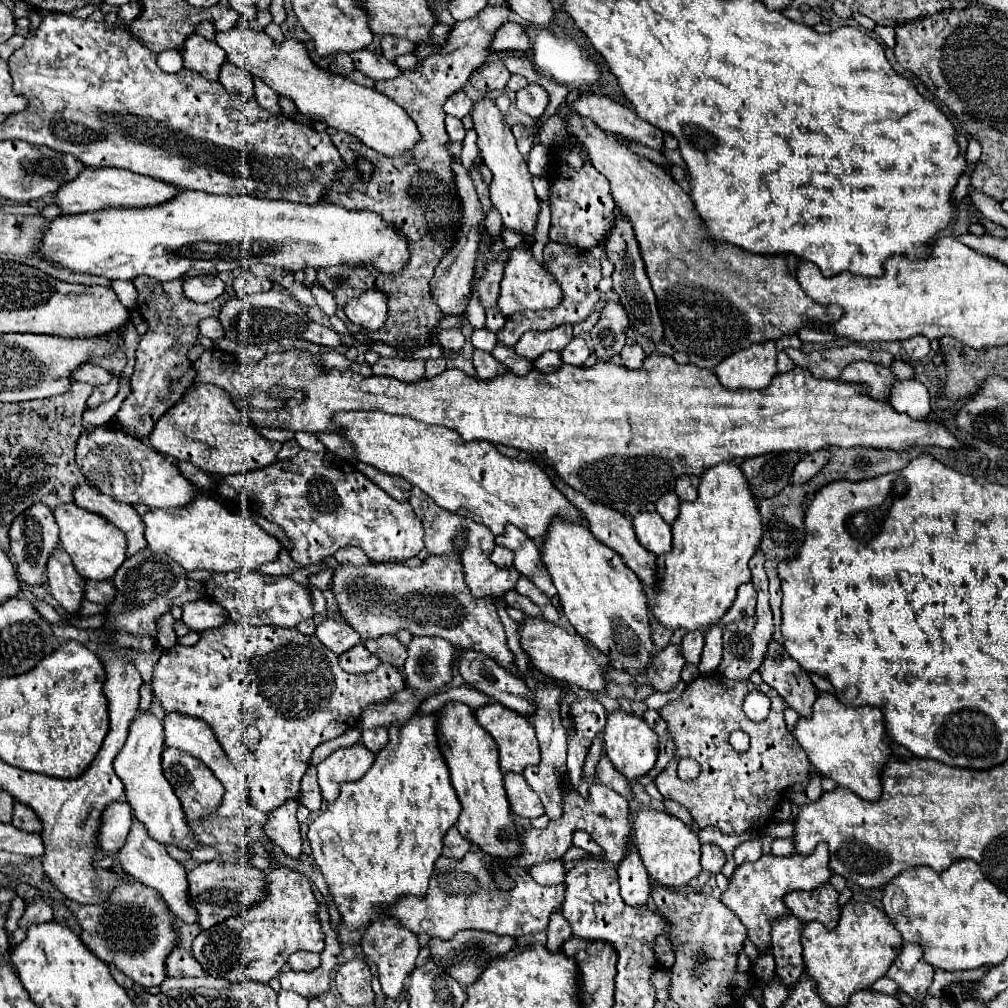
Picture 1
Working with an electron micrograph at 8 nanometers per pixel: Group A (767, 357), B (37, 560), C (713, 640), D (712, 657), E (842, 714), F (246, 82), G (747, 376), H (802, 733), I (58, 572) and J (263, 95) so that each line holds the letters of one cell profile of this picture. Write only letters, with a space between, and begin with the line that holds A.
A G
B
C D
E H
F
I
J

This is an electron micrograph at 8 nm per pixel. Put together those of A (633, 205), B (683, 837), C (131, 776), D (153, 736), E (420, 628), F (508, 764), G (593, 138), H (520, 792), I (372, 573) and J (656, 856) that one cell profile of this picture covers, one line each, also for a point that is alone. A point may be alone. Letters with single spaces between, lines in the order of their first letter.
A G
B J
C D
E I
F
H

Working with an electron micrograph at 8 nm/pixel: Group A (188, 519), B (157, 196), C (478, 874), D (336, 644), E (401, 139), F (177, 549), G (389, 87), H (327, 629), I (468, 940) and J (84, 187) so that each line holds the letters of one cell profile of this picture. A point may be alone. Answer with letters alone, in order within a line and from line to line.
A F
B J
C
D H
E
G
I

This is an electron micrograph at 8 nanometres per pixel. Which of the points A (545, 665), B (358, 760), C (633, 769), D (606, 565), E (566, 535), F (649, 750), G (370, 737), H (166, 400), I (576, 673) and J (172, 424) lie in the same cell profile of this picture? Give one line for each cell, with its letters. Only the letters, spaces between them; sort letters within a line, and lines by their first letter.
A I
B
C F
D E
G
H
J

